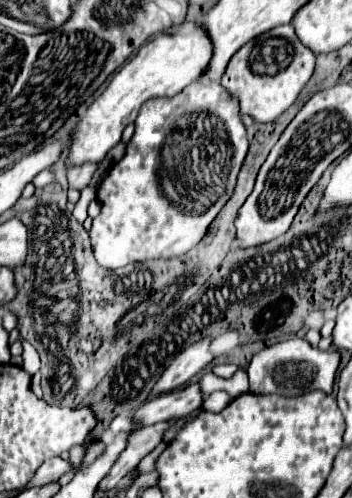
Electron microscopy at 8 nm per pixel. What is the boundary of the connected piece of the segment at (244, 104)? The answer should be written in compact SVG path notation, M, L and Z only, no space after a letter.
M280 25L242 45L230 59L230 67L226 67L220 83L238 97L240 113L250 115L258 123L270 123L296 101L314 71L314 61L316 55L300 43L294 27Z

